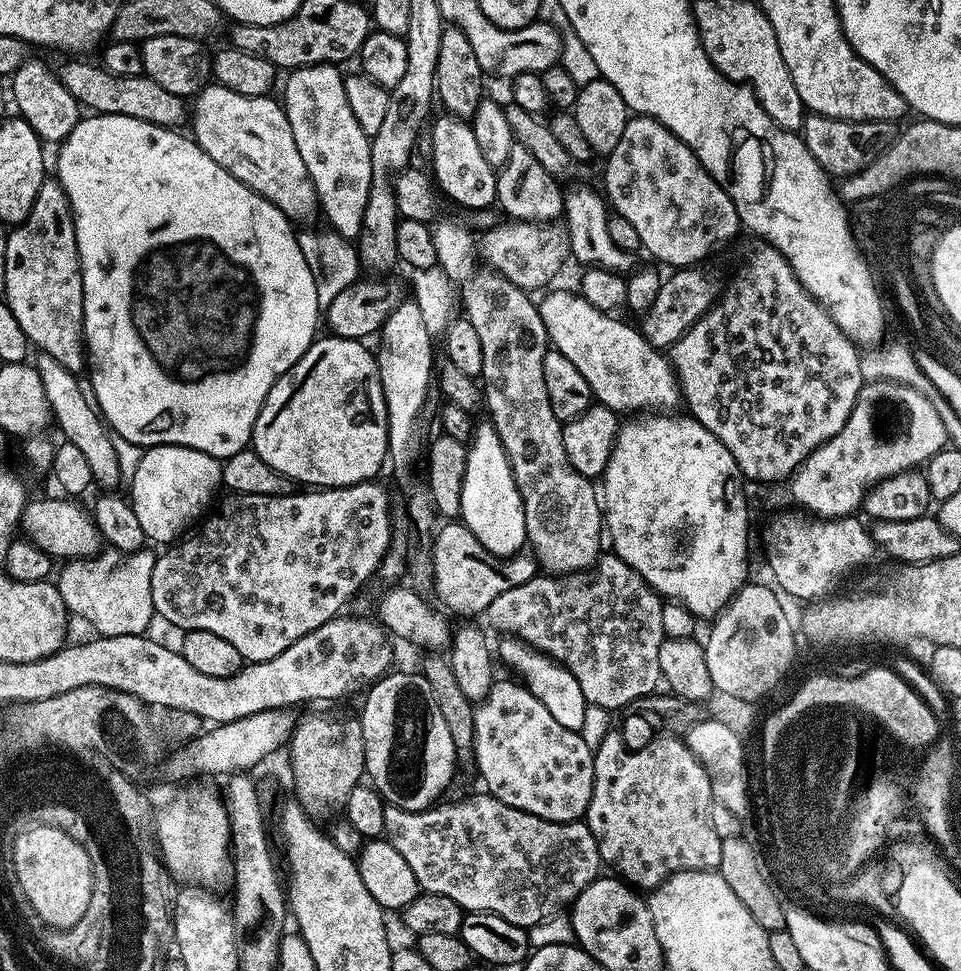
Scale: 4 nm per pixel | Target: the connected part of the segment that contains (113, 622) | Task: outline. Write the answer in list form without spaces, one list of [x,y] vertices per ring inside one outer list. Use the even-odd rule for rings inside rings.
[[[143,548],[116,558],[113,549],[105,549],[96,557],[67,561],[54,578],[65,611],[86,620],[99,636],[120,637],[143,635],[155,619],[153,606],[154,552]]]

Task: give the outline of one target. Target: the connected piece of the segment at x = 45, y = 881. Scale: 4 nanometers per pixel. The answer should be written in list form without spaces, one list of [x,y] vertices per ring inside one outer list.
[[[36,825],[34,829],[21,830],[10,849],[21,890],[30,898],[31,905],[38,912],[44,925],[49,929],[72,929],[79,925],[83,916],[90,909],[90,900],[94,897],[92,889],[91,860],[82,845],[74,841],[68,833],[55,829],[54,826]]]

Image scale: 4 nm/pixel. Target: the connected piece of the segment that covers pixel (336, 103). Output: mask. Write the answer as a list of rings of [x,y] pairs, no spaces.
[[[315,64],[291,69],[288,76],[283,77],[284,96],[282,107],[290,122],[290,130],[294,134],[294,146],[298,146],[298,154],[302,154],[302,162],[306,162],[308,177],[316,191],[316,203],[319,211],[328,219],[327,227],[336,232],[344,240],[355,241],[364,229],[366,202],[370,198],[372,185],[372,141],[362,126],[358,126],[358,118],[354,118],[354,110],[350,110],[350,102],[346,102],[344,86],[345,73],[335,64]]]

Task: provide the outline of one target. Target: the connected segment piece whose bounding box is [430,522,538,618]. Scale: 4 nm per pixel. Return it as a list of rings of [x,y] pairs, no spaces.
[[[463,522],[441,523],[435,529],[435,536],[436,541],[430,547],[432,588],[441,600],[439,603],[449,613],[465,612],[468,615],[465,617],[476,618],[472,616],[479,612],[480,615],[487,613],[490,602],[494,602],[498,594],[514,586],[522,586],[522,582],[530,582],[530,578],[538,575],[538,565],[531,555],[496,557],[486,550],[486,546],[482,546],[482,542],[478,542],[478,538],[474,538],[474,534],[470,534]]]

